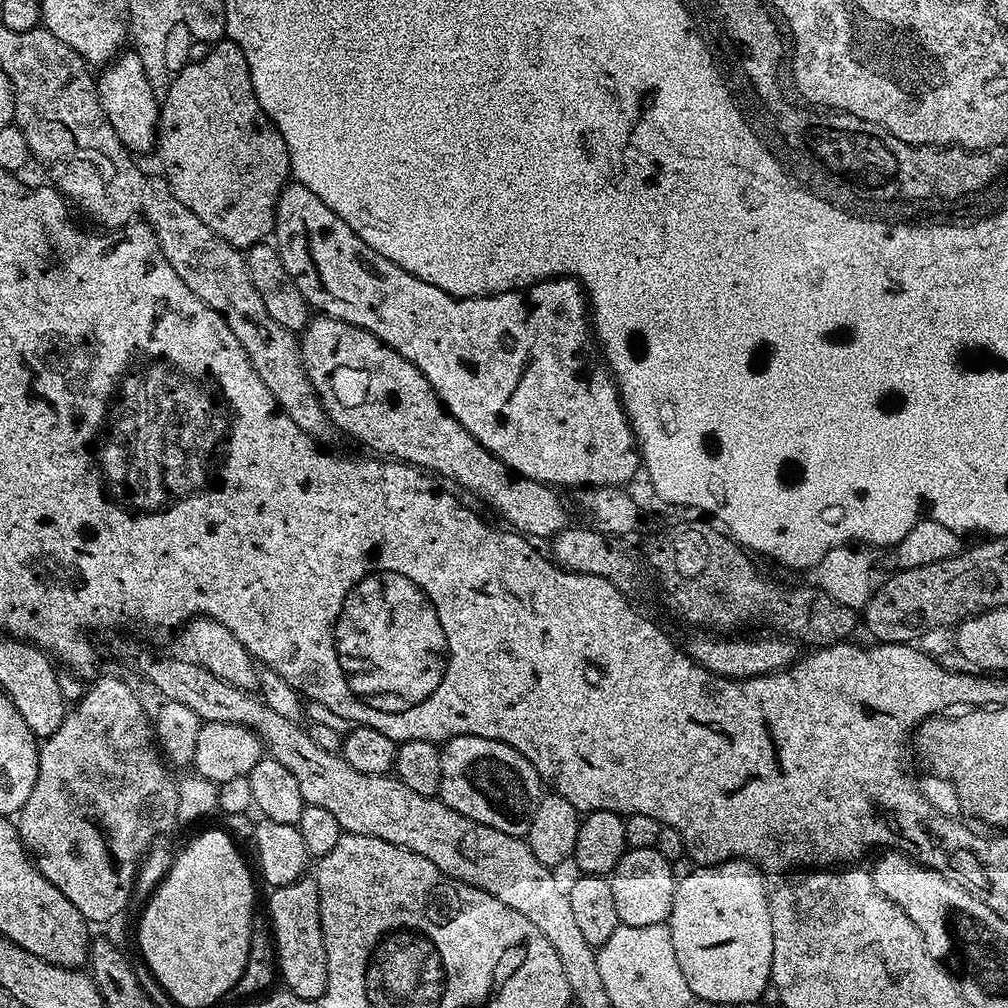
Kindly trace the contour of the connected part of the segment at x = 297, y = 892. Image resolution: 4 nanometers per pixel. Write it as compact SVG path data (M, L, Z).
M301 878L290 886L271 889L268 912L276 938L278 976L283 987L298 998L319 1001L326 990L326 946L320 921L320 899L315 879Z

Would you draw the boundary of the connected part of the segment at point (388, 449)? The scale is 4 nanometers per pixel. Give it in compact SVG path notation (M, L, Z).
M316 314L299 333L298 343L306 374L333 425L365 444L369 453L453 480L493 508L509 529L525 537L551 538L569 527L569 505L560 501L561 493L555 487L508 471L447 412L424 375L374 334L333 316Z

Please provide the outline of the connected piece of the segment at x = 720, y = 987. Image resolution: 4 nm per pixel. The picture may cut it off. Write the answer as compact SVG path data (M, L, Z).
M749 859L696 866L691 870L677 879L672 913L666 921L686 986L690 986L697 1001L714 1002L717 1006L752 1004L764 991L769 991L772 979L774 934L768 909L769 889L764 888L765 873Z

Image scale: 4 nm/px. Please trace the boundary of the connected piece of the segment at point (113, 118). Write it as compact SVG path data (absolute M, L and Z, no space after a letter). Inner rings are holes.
M133 50L121 51L101 72L104 73L99 73L96 93L110 126L114 126L114 134L118 134L120 141L133 154L148 152L151 148L153 151L158 140L160 100L152 93L154 84L143 69L142 58Z

